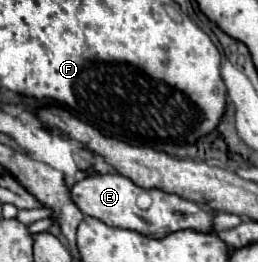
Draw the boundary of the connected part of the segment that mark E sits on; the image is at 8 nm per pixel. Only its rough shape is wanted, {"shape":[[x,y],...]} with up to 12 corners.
{"shape":[[120,173],[72,185],[84,215],[150,239],[214,231],[214,211]]}

